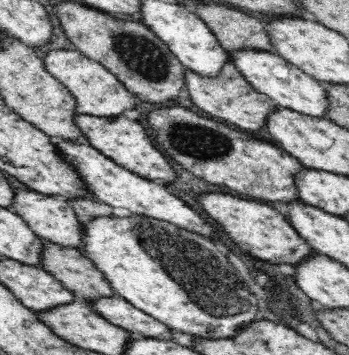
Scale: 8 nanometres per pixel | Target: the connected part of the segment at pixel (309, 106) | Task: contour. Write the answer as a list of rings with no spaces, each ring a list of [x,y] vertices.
[[[239,48],[230,53],[230,61],[241,72],[241,75],[263,95],[266,95],[277,107],[288,108],[313,118],[325,118],[328,114],[326,89],[313,76],[296,68],[277,52],[271,53],[258,49]]]

